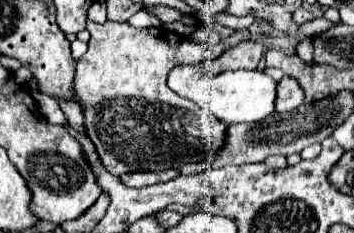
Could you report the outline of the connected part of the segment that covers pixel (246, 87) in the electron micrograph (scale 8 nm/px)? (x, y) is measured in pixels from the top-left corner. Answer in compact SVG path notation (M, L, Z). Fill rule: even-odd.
M229 71L211 79L203 79L201 89L191 93L191 99L205 111L213 113L225 123L257 123L275 113L277 81L263 71Z

